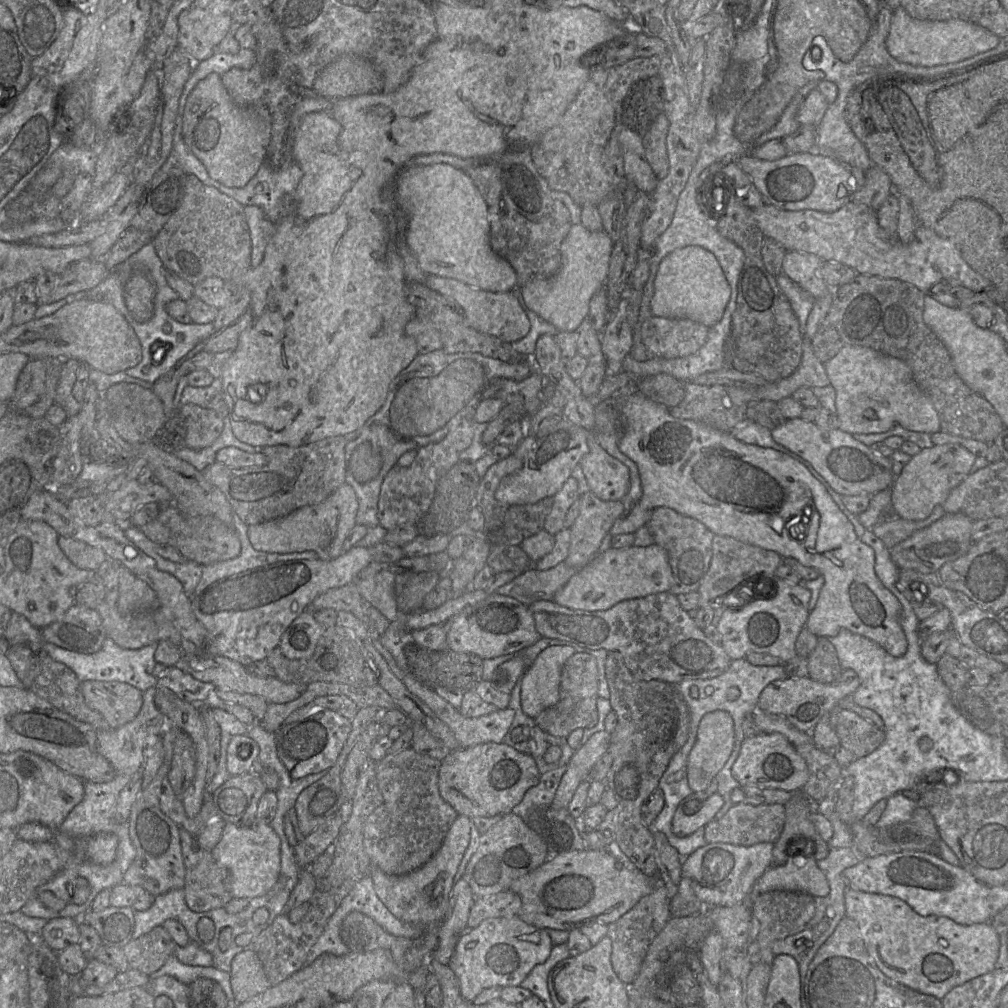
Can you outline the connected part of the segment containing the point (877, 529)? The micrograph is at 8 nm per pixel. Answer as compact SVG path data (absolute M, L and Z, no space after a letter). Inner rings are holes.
M942 505L934 507L932 513L920 521L910 521L899 517L882 520L871 531L890 550L896 544L910 537L914 532L924 529L946 514Z

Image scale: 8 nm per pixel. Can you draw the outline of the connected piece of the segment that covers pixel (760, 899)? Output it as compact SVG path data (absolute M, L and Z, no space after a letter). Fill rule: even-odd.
M775 890L759 895L753 904L753 915L760 922L757 942L760 946L761 962L772 966L775 955L772 945L788 936L806 929L816 912L814 897L804 892Z

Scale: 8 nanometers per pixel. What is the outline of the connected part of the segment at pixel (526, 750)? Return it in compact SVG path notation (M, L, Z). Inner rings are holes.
M521 710L515 711L509 732L503 736L501 742L496 744L507 745L520 753L531 756L535 760L539 775L567 764L574 752L565 743L564 738L556 738L543 733L535 726L534 719L525 716ZM552 746L560 748L560 758L556 762L547 764L543 755Z

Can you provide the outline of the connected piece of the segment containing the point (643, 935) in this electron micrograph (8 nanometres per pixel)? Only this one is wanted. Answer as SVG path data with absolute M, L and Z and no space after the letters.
M655 878L653 891L642 897L629 911L608 925L607 935L612 942L611 964L623 983L631 984L637 976L650 944L671 918L669 904L666 887L659 881L659 878Z

